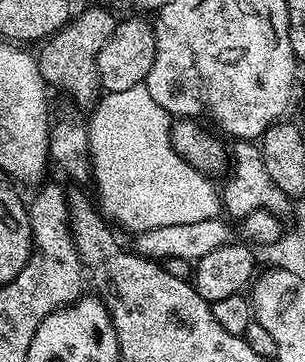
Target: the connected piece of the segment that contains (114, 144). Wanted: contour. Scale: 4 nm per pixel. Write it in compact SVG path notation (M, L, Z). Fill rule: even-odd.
M147 84L135 85L127 91L104 93L91 110L90 116L92 121L87 122L87 127L92 148L95 196L98 198L99 208L117 226L120 224L124 229L133 229L132 233L137 235L156 227L197 223L221 216L222 197L217 186L215 189L208 182L211 180L191 166L172 146L173 118L162 107L158 107Z

